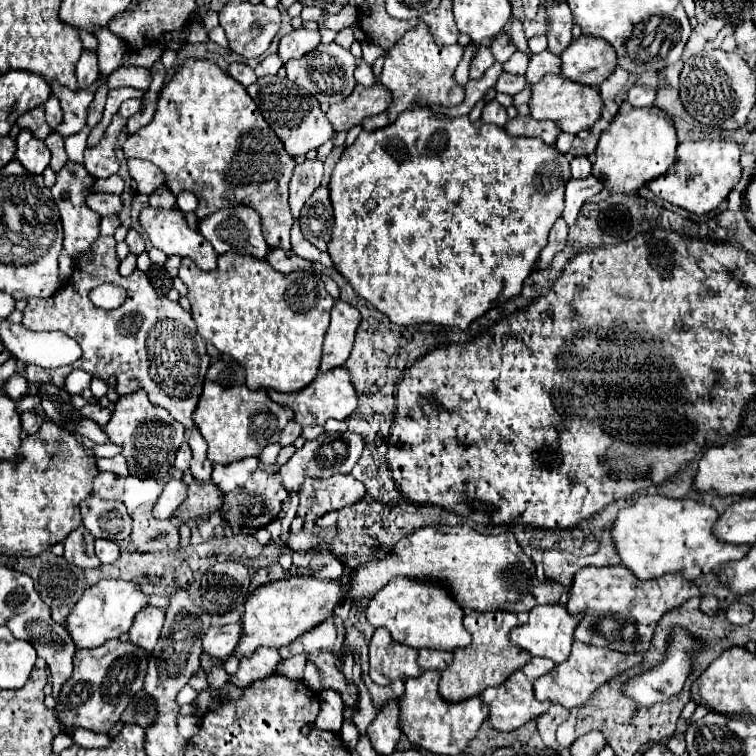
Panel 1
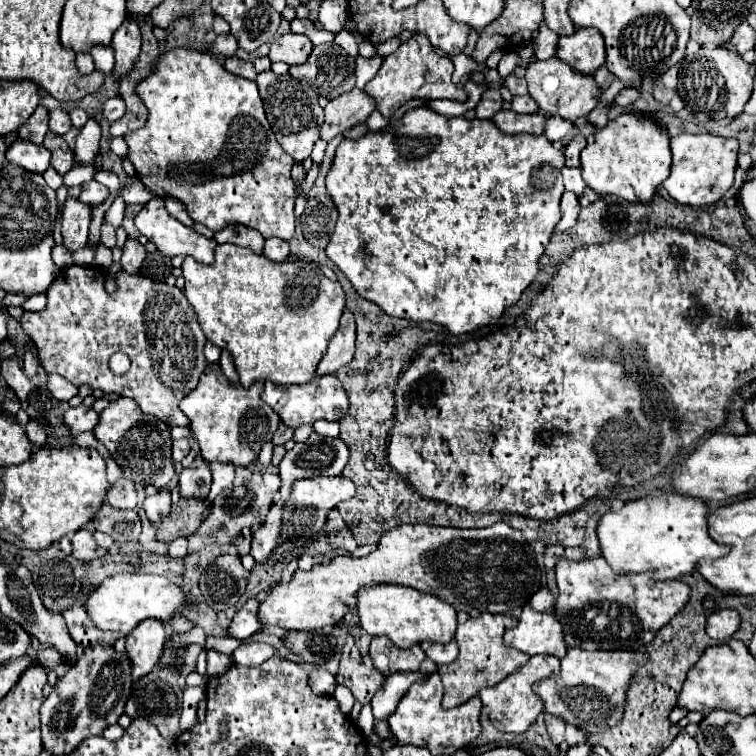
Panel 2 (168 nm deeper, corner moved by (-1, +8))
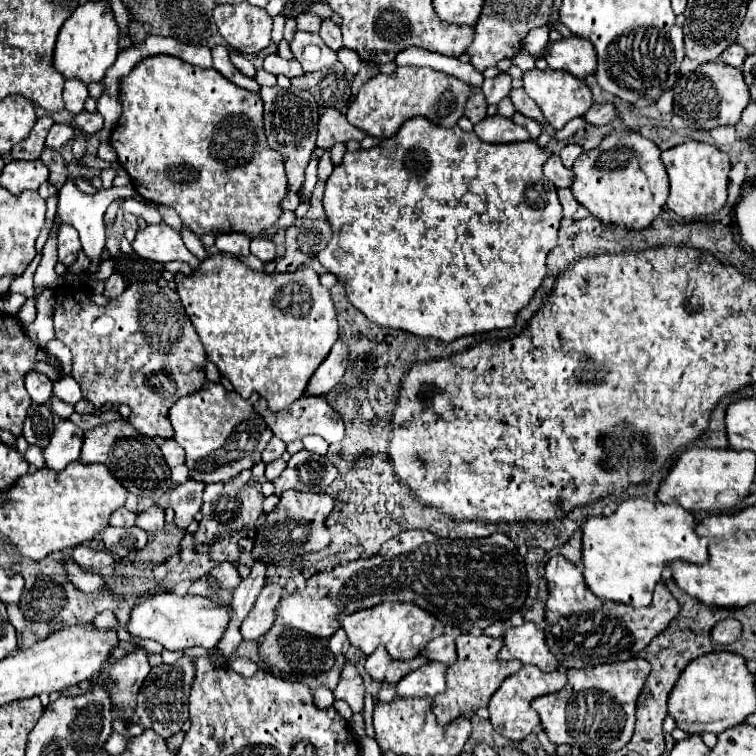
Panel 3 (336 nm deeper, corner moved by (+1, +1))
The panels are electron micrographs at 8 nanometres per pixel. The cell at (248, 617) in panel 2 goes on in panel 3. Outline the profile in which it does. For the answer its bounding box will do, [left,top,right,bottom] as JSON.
[240,584,282,640]

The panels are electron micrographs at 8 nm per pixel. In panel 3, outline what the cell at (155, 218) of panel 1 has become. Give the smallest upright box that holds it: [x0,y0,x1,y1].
[132,222,200,270]

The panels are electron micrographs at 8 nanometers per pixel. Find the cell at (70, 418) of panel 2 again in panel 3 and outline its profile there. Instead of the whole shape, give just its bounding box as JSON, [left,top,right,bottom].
[44,420,84,472]

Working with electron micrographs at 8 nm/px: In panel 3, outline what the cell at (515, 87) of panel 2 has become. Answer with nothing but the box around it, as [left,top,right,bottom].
[510,88,546,128]

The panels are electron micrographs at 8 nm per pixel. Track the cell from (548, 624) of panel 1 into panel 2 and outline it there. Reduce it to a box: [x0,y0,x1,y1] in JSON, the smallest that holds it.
[504,605,568,659]

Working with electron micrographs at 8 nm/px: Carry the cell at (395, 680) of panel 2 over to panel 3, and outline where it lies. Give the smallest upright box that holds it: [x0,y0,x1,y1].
[398,662,446,698]

